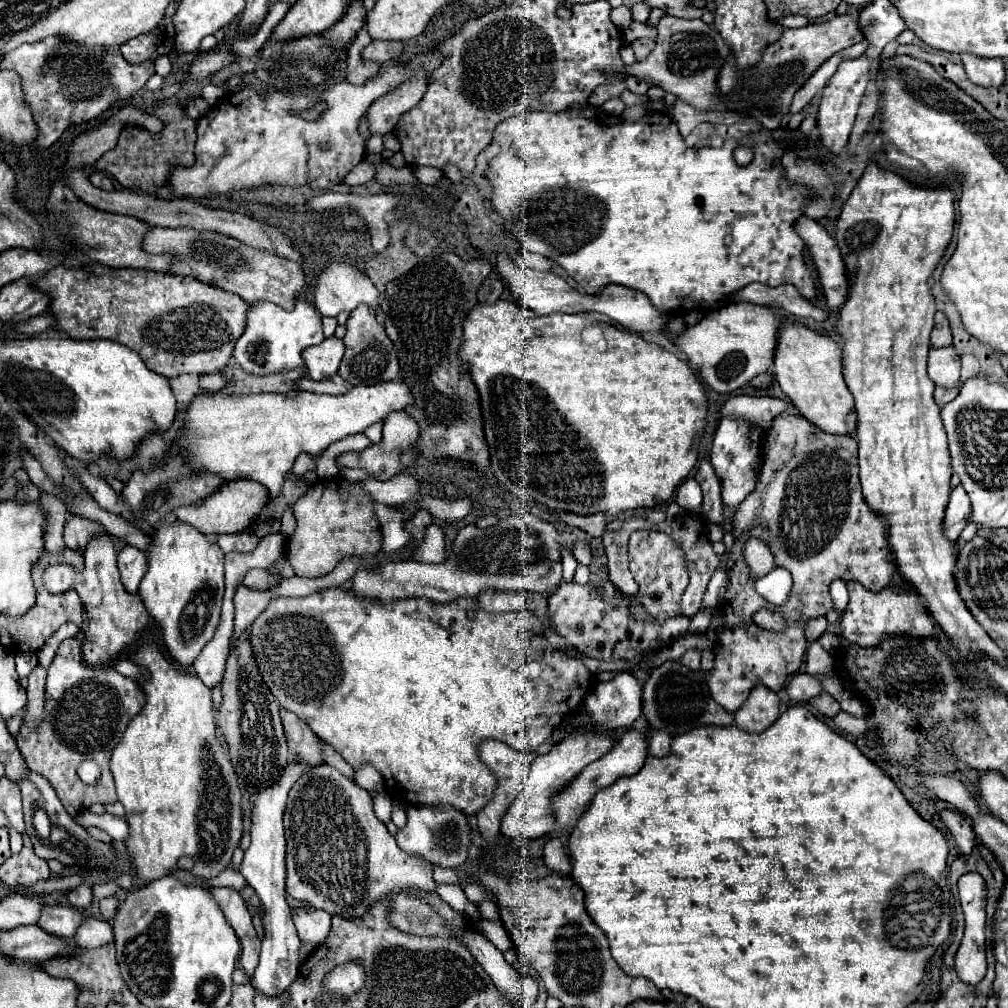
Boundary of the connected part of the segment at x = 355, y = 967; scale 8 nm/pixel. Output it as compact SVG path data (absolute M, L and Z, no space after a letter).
M347 962L343 966L337 966L335 972L331 970L323 982L327 996L333 996L333 992L337 996L351 996L355 994L359 988L363 988L363 966L359 966L357 962Z

